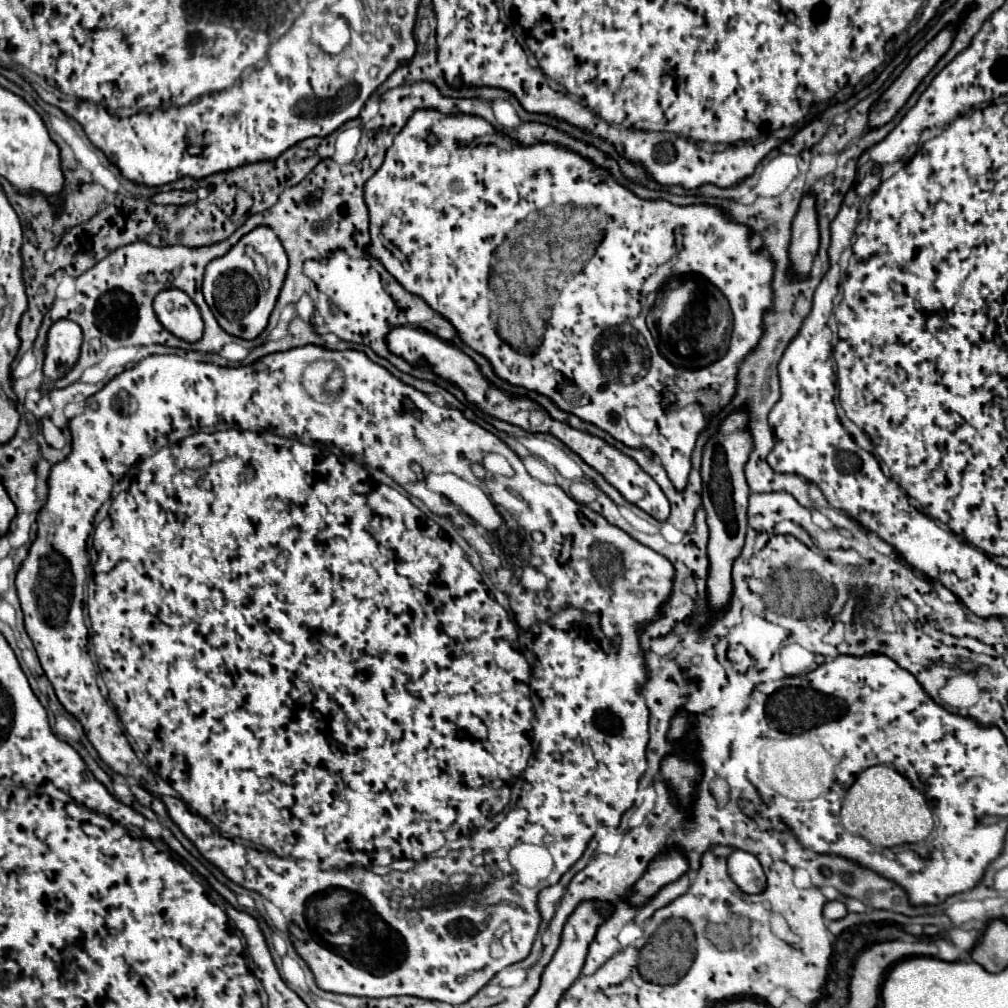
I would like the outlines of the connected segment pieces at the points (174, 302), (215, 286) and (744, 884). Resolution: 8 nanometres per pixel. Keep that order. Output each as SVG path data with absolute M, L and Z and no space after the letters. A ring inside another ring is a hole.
M164 289L154 299L154 311L158 321L174 337L194 343L202 337L204 323L198 307L180 289Z
M256 227L252 233L244 235L238 241L238 245L234 245L224 257L210 261L204 271L202 293L204 293L204 299L210 307L210 311L216 317L218 325L234 337L256 339L268 325L268 317L270 317L274 303L278 299L278 293L282 289L286 269L288 269L286 251L284 251L280 239L276 237L276 233L268 227ZM248 245L252 245L260 255L266 257L266 263L268 263L266 281L260 279L260 275L254 269L254 261L250 257L246 257L246 253L244 253L244 249Z
M738 849L728 857L728 873L744 893L762 893L766 889L766 875L760 861L746 851Z

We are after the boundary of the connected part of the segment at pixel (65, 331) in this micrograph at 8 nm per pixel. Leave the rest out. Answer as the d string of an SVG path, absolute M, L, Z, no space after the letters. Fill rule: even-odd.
M68 319L56 321L46 335L44 375L52 381L64 377L78 361L82 345L82 329Z

